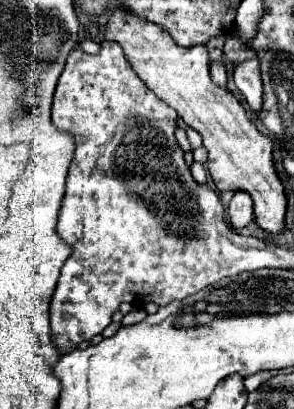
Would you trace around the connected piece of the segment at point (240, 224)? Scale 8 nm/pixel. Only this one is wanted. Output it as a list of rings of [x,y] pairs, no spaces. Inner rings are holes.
[[[235,192],[227,212],[229,212],[229,228],[231,230],[245,228],[253,220],[253,202],[251,202],[249,194]]]

